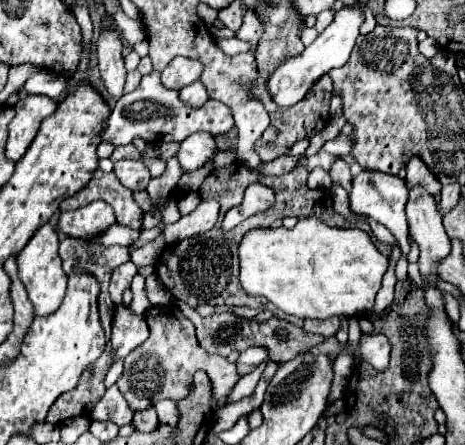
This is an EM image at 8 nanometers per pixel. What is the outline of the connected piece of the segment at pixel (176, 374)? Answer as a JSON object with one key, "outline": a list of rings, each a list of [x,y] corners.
{"outline":[[[156,306],[146,316],[150,336],[144,344],[140,344],[128,358],[124,360],[124,372],[118,378],[116,386],[120,388],[122,396],[126,398],[128,406],[138,412],[148,406],[152,406],[160,398],[180,400],[188,396],[188,384],[192,382],[194,372],[204,370],[208,372],[214,392],[212,392],[212,404],[214,410],[220,408],[234,388],[234,384],[240,380],[240,374],[236,372],[236,364],[230,364],[226,358],[218,354],[208,354],[196,338],[194,324],[180,312],[178,306]]]}

